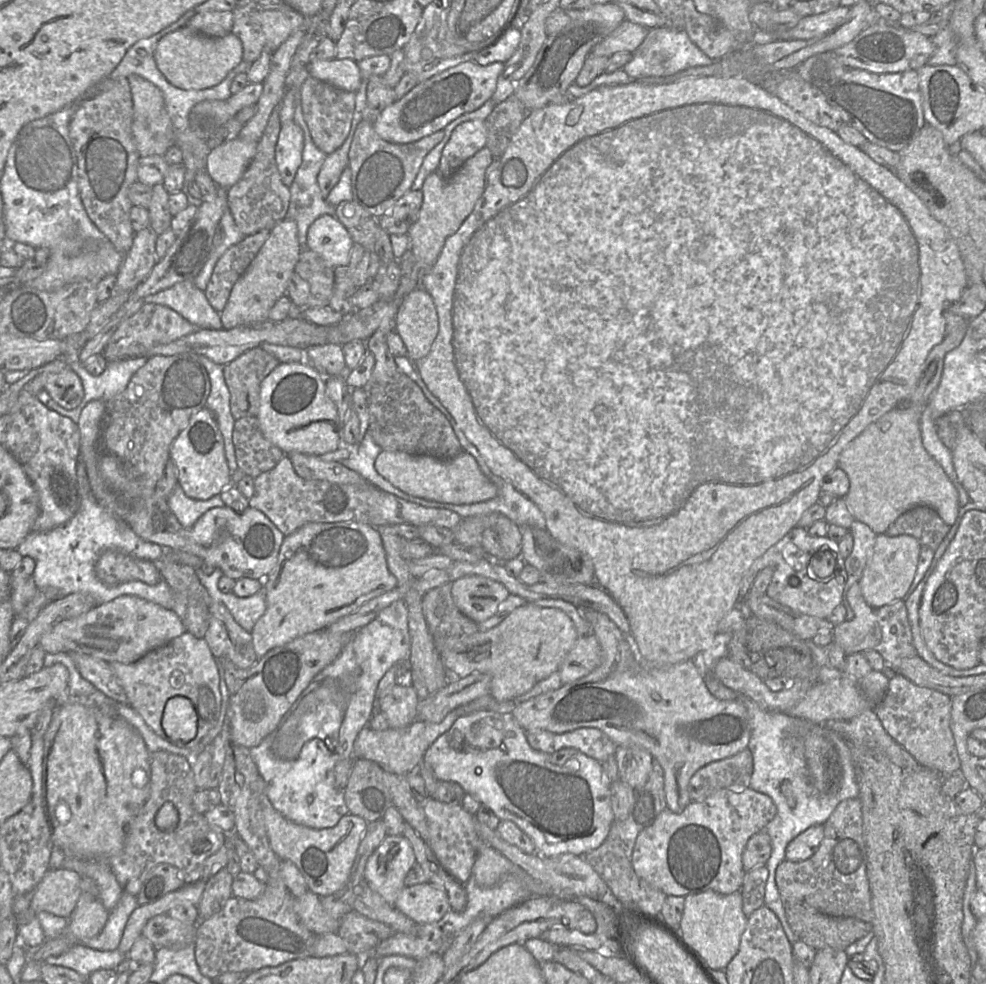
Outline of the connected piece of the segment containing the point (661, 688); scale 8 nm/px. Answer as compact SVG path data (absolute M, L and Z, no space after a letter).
M579 607L579 609L582 612L583 617L590 623L592 633L596 636L600 644L602 659L601 664L590 674L576 681L563 684L556 690L548 691L528 701L517 703L512 711L512 715L526 732L530 730L545 730L552 733L566 733L580 728L596 728L605 733L617 746L636 746L648 751L652 755L654 761L658 763L664 771L664 790L667 809L673 813L681 813L691 802L688 792L689 782L692 776L700 768L711 762L731 757L748 748L748 743L751 736L751 726L747 710L740 701L720 700L714 697L706 687L702 666L700 666L696 661L684 661L667 667L648 666L639 658L628 635L624 635L619 627L617 627L608 616L591 608Z

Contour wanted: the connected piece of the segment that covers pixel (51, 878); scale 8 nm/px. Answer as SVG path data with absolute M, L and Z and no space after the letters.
M49 869L33 891L31 909L37 914L47 912L55 916L69 918L82 894L82 878L70 869Z

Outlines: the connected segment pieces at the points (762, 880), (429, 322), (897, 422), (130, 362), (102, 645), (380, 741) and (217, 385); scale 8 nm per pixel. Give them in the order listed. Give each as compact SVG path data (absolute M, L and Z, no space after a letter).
M765 865L757 866L746 872L741 887L742 910L746 917L764 905L765 886L768 869Z
M422 287L415 288L404 298L396 317L396 332L412 362L430 352L438 333L438 316L432 297Z
M967 326L959 327L930 351L908 409L894 408L887 412L840 454L838 467L849 479L849 491L843 497L846 506L855 520L869 526L876 535L885 534L899 516L917 506L931 507L950 527L958 518L958 491L942 466L925 449L920 421L941 381L946 354L961 344L966 331Z
M137 357L107 363L105 370L98 376L91 375L84 364L76 358L66 358L68 366L77 374L83 384L84 397L73 410L59 406L49 394L42 390L36 398L50 410L71 419L76 424L83 409L93 400L110 400L122 393L128 386L133 375L143 367L148 357Z
M121 595L110 602L95 605L78 617L57 623L42 635L39 645L46 653L77 651L106 662L130 664L185 632L185 626L172 609L134 595Z
M457 708L450 712L441 722L431 723L416 720L403 729L388 728L387 730L376 731L366 726L359 732L354 742L354 756L374 761L380 765L384 771L390 771L398 775L406 775L419 768L423 763L424 753L439 736L448 732L459 717L471 713L474 712Z
M204 355L199 357L207 370L211 384L205 407L215 415L223 436L228 467L231 473L234 473L238 468L232 439L235 419L230 410L230 393L224 378L224 365L217 364Z

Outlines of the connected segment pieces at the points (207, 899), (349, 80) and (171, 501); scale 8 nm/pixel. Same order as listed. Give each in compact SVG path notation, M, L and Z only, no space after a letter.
M226 867L205 880L205 889L198 904L199 921L206 920L222 910L233 896L232 882L233 876Z
M316 60L308 62L306 69L310 76L346 91L356 92L361 85L360 69L354 60Z
M178 483L173 488L167 501L169 508L184 528L191 528L209 509L225 506L220 495L215 495L207 500L190 498Z

